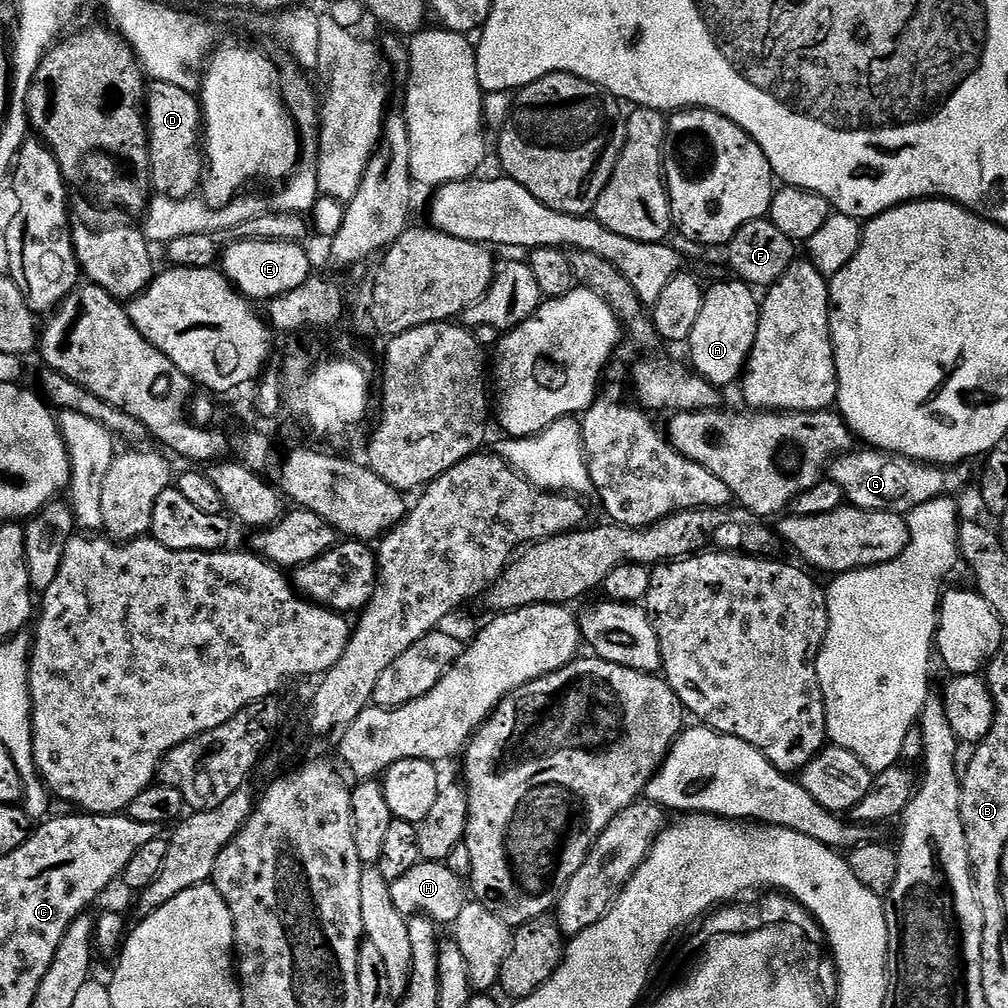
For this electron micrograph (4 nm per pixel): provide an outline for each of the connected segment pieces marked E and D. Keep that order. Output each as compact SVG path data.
M243 240L227 245L218 268L236 291L253 302L267 302L275 296L298 290L313 275L312 260L304 246L282 240Z
M155 82L146 92L146 119L148 170L155 195L174 200L193 199L201 191L206 171L206 161L202 155L202 113L199 99L180 86Z

